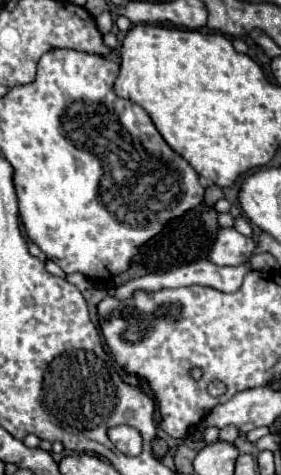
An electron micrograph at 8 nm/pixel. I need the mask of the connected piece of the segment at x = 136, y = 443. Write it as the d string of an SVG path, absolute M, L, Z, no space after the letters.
M119 425L109 430L109 438L119 451L125 455L135 456L142 451L142 437L140 433L128 425Z

